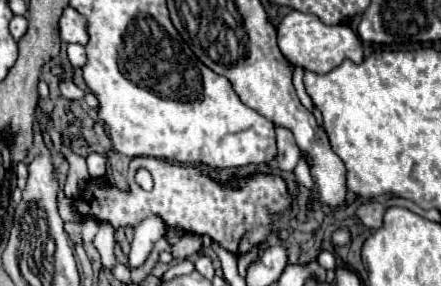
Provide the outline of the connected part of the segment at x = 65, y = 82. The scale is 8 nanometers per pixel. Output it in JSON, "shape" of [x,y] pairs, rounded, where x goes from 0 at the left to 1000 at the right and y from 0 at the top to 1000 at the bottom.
{"shape":[[[152,269],[134,276],[134,311],[138,311],[143,339],[152,339],[152,346],[184,346],[188,339],[188,318],[161,276],[152,276]]]}

